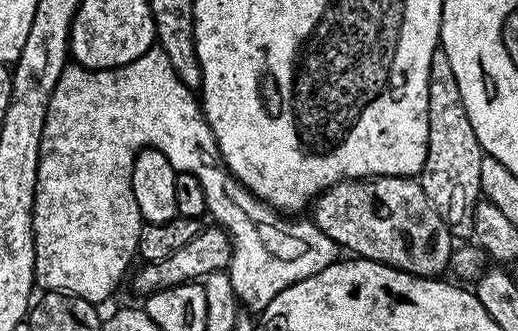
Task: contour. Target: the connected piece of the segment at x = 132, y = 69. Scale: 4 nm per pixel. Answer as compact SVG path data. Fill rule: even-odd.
M153 45L146 53L142 53L142 57L138 57L138 61L130 61L126 65L114 69L91 71L88 67L69 65L65 67L62 77L58 77L58 85L54 85L54 93L50 97L50 105L46 109L46 125L42 129L38 181L36 182L36 196L34 197L34 209L32 210L34 265L36 266L35 286L41 292L64 291L67 295L82 297L86 301L97 305L103 305L115 293L116 286L123 281L124 274L127 273L128 266L132 263L132 258L135 260L138 255L136 246L140 240L144 222L141 211L138 209L138 203L134 198L133 169L134 157L144 147L153 147L162 153L166 153L166 161L170 161L170 165L174 165L177 173L184 174L185 171L186 174L193 175L200 182L200 191L204 194L204 203L208 206L209 213L212 214L211 222L222 228L232 241L232 256L230 257L227 273L230 277L230 285L234 285L236 299L245 312L259 313L264 311L266 305L270 305L270 301L274 301L274 297L278 297L278 293L282 293L282 289L286 289L306 277L314 277L314 273L326 269L331 263L335 263L341 258L342 248L333 239L326 237L326 233L322 233L322 229L318 229L318 225L313 223L311 218L285 217L268 203L263 203L249 187L242 186L236 180L231 171L224 165L224 158L220 155L214 133L206 121L202 104L194 94L193 88L182 85L178 73L174 71L174 65L170 65L170 57L166 57L166 53L161 51L159 46Z

